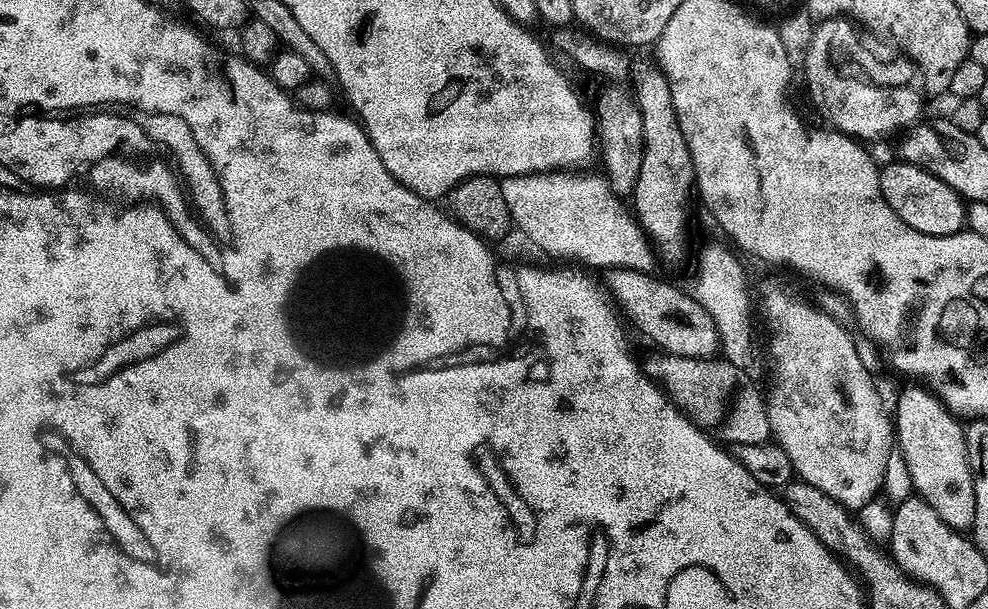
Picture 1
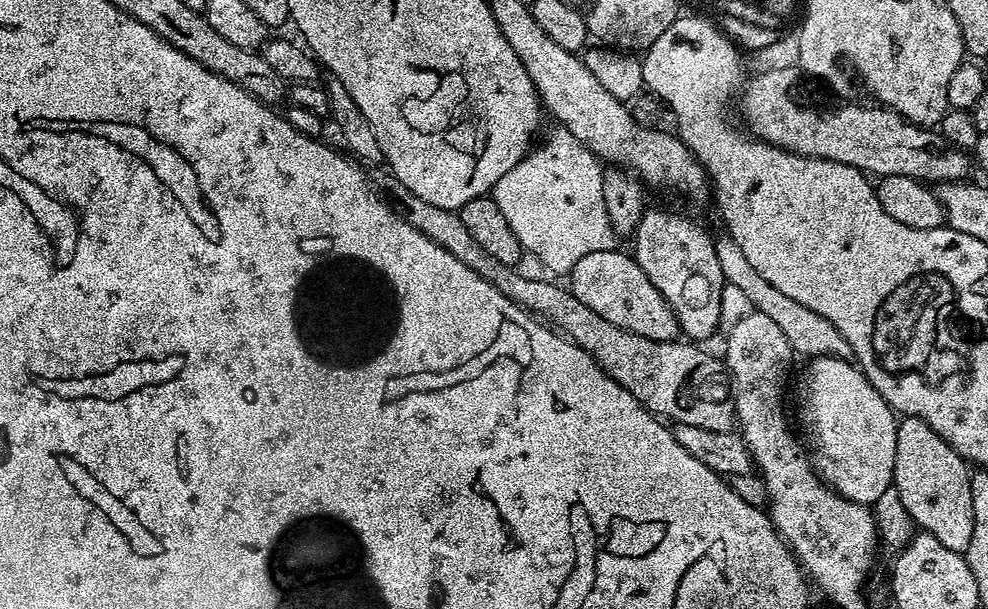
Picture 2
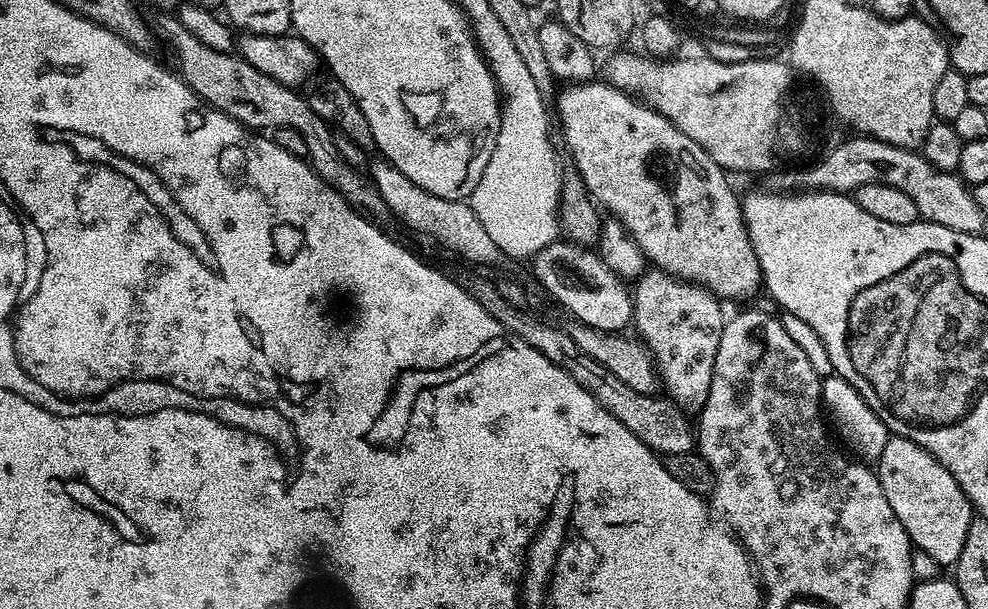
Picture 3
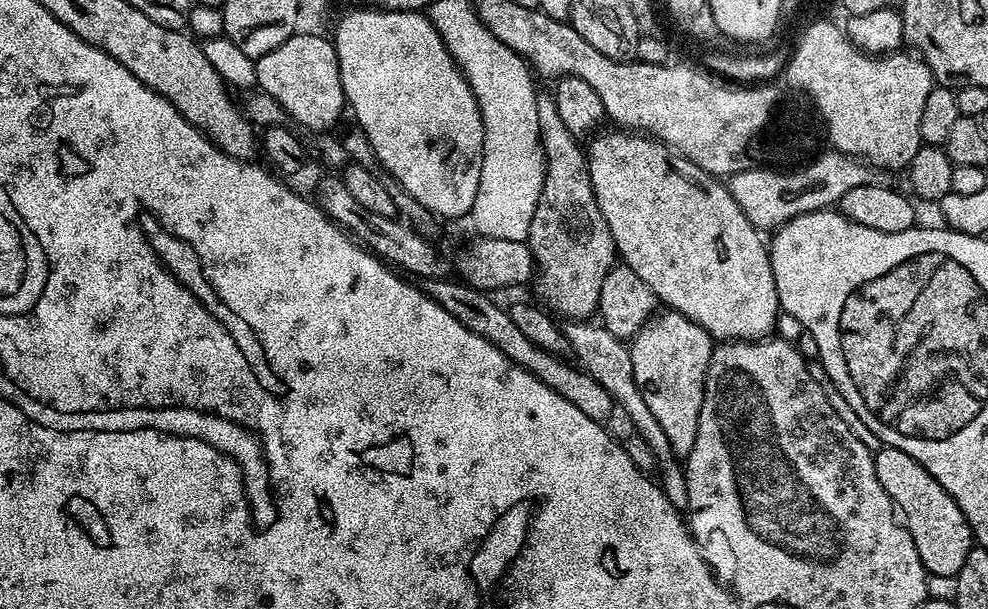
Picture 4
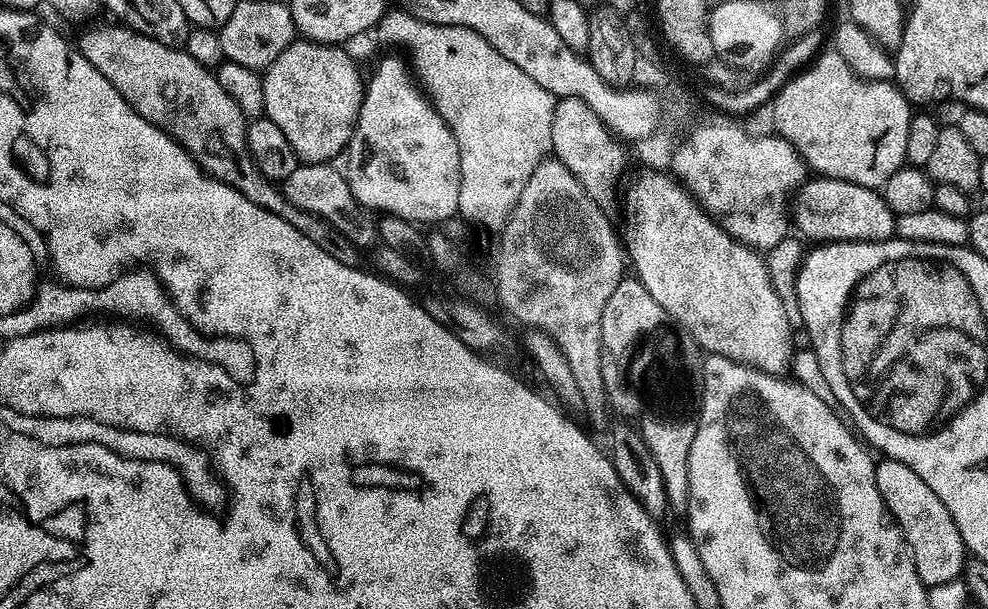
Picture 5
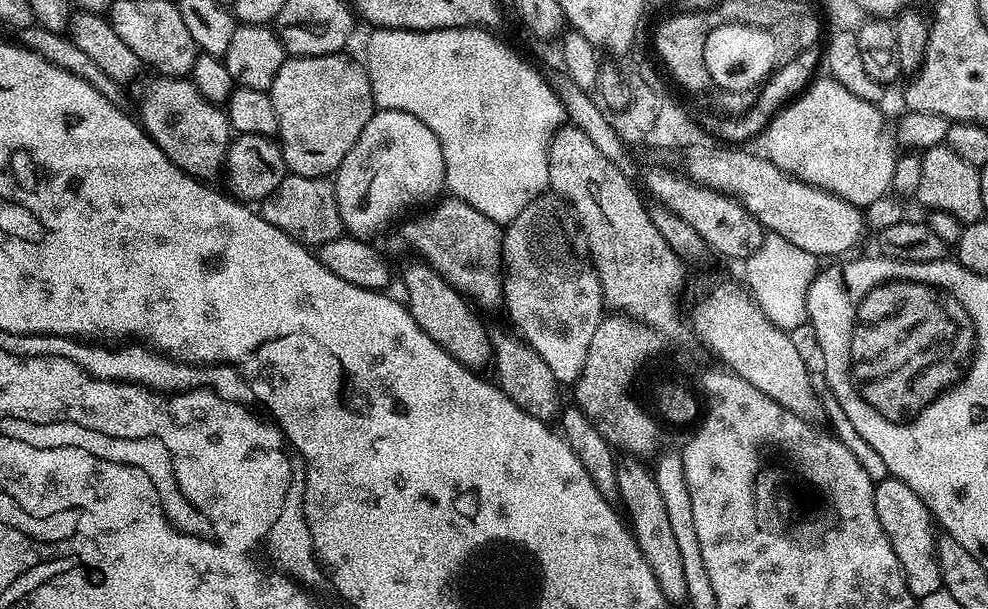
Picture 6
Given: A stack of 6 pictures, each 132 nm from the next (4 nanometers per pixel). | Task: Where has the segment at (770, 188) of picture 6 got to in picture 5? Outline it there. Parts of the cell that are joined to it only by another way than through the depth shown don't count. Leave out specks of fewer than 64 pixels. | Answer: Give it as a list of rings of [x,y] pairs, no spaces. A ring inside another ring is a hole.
[[[814,180],[794,202],[794,228],[801,232],[799,235],[805,241],[816,240],[812,242],[820,244],[877,244],[896,236],[897,215],[877,189],[845,180]]]

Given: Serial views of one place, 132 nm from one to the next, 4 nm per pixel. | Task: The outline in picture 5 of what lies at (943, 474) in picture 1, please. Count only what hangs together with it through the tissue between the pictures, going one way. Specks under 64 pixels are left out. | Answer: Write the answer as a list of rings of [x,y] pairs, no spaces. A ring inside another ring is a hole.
[[[887,458],[881,461],[876,464],[878,494],[882,494],[882,502],[886,502],[888,513],[896,519],[908,544],[918,578],[922,578],[928,588],[961,579],[966,567],[966,549],[962,534],[958,534],[958,526],[954,526],[954,518],[950,518],[950,510],[946,510],[938,494],[934,494],[934,490],[930,490],[930,486],[926,486],[926,482],[906,466],[906,462]]]

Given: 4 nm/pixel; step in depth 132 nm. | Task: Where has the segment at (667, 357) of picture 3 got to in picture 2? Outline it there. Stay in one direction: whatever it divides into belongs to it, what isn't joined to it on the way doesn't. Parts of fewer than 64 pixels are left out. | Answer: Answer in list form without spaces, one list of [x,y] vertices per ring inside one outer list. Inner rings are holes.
[[[648,206],[640,216],[635,240],[634,255],[638,266],[642,266],[642,274],[650,278],[654,290],[666,298],[681,333],[692,342],[710,339],[720,328],[725,285],[713,237],[708,236],[698,221],[680,212]]]

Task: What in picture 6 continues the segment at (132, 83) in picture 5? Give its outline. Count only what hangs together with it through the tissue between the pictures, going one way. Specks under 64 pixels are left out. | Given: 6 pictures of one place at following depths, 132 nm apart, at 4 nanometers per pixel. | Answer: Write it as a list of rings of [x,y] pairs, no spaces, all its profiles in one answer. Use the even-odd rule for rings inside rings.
[[[163,74],[153,75],[153,80],[148,80],[144,84],[144,93],[140,96],[140,116],[139,123],[142,125],[148,137],[186,174],[190,174],[195,180],[205,182],[216,182],[225,171],[228,163],[228,148],[231,147],[234,133],[228,121],[227,111],[221,105],[207,100],[202,94],[202,90],[194,84],[191,78],[182,76],[165,76]]]

